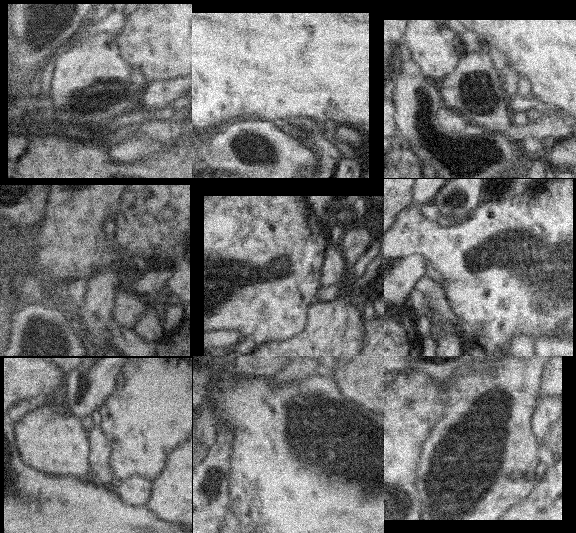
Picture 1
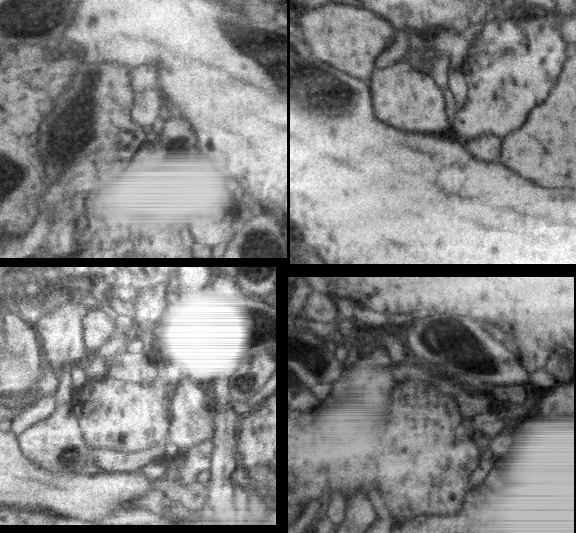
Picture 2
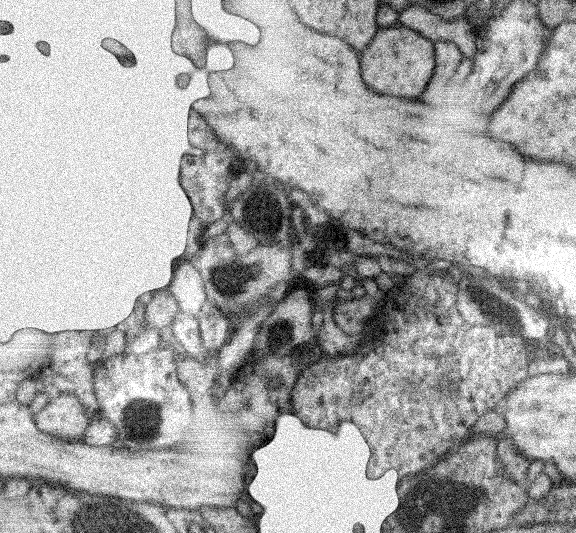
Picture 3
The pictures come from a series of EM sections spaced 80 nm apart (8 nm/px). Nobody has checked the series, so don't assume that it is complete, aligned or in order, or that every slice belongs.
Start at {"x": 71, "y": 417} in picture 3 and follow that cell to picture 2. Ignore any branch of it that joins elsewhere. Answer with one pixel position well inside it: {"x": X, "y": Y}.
{"x": 57, "y": 444}

